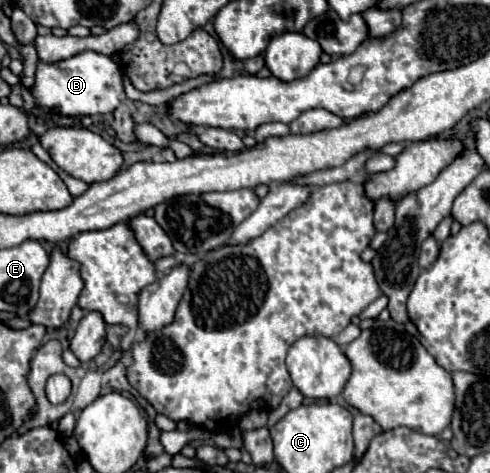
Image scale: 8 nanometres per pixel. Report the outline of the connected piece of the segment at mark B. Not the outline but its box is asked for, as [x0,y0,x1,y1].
[32,51,124,115]

